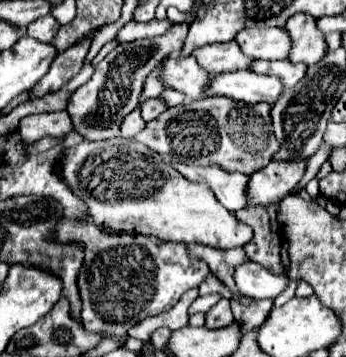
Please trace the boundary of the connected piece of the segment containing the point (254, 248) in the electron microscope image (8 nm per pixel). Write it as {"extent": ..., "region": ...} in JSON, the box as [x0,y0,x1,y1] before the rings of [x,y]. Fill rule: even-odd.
{"extent":[235,203,285,273],"region":[[[271,203],[271,205],[255,205],[255,207],[247,207],[243,211],[237,211],[235,217],[239,217],[239,221],[247,223],[253,227],[255,235],[253,239],[245,245],[247,255],[263,265],[265,269],[269,269],[271,273],[283,273],[285,267],[281,263],[281,227],[277,221],[277,209],[279,203]]]}

